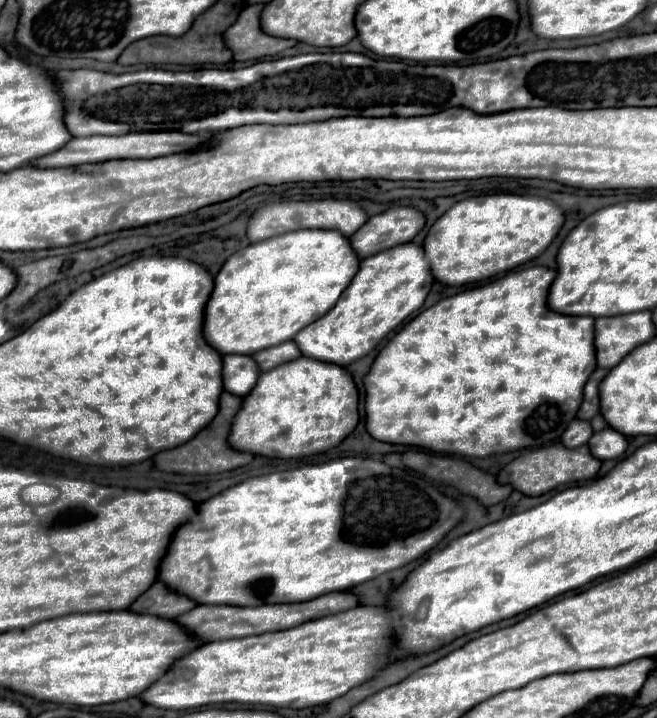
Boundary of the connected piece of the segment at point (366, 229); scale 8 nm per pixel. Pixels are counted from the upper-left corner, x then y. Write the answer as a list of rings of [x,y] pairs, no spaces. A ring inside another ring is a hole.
[[[391,208],[383,214],[371,216],[353,236],[349,236],[351,248],[363,260],[393,246],[411,242],[423,228],[425,218],[415,208]]]

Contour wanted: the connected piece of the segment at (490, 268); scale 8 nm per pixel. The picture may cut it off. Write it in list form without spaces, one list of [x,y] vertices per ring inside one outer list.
[[[489,194],[461,200],[431,226],[423,242],[431,276],[447,286],[463,286],[515,270],[547,250],[563,220],[563,210],[539,196]]]

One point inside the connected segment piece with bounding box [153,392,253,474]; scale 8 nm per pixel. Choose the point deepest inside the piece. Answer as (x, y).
(207, 453)

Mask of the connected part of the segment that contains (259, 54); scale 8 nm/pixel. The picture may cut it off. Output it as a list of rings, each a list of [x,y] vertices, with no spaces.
[[[263,4],[245,6],[241,10],[237,22],[225,30],[223,38],[225,38],[225,44],[229,46],[229,50],[233,52],[233,60],[247,62],[247,60],[269,58],[269,56],[277,56],[285,48],[291,48],[297,44],[295,40],[267,36],[259,24],[261,10],[263,10]]]

